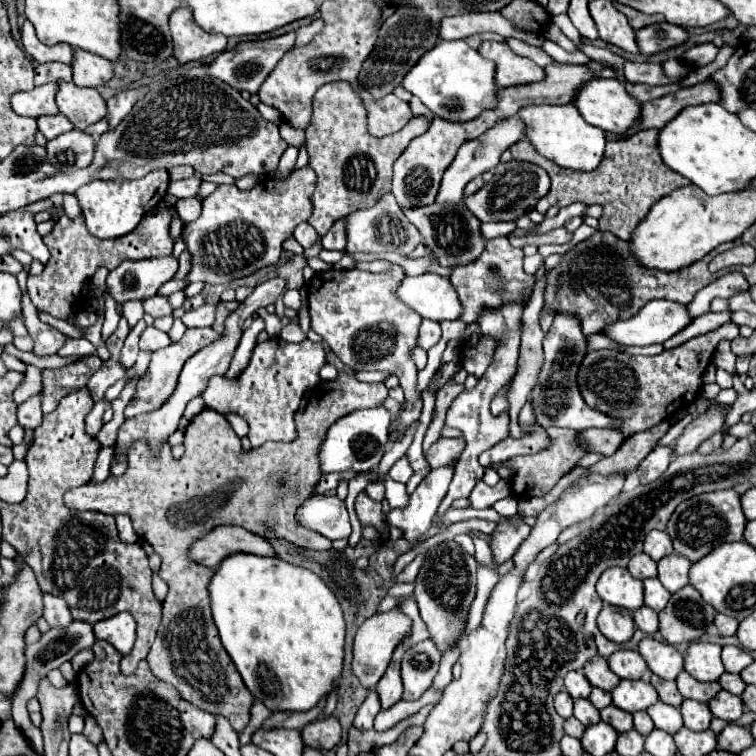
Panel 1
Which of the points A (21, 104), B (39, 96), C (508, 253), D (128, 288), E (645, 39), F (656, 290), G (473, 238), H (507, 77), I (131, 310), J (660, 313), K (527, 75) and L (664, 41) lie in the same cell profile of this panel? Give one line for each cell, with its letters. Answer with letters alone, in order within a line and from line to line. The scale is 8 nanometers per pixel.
A B
C
D
E L
F
G
H K
I
J

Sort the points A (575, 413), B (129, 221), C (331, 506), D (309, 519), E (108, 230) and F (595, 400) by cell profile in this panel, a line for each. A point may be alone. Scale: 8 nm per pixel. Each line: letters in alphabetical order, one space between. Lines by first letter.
A
B E
C D
F

